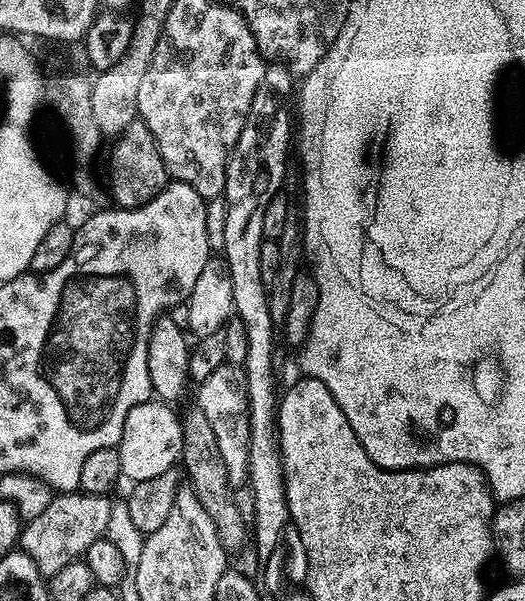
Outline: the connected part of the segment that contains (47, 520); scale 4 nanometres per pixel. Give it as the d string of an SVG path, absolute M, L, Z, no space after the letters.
M58 493L51 496L48 508L36 519L25 522L20 534L21 552L27 553L36 563L42 576L49 579L60 571L60 567L68 567L68 563L79 560L96 543L96 539L106 536L108 527L108 511L112 501L109 496L97 493Z

